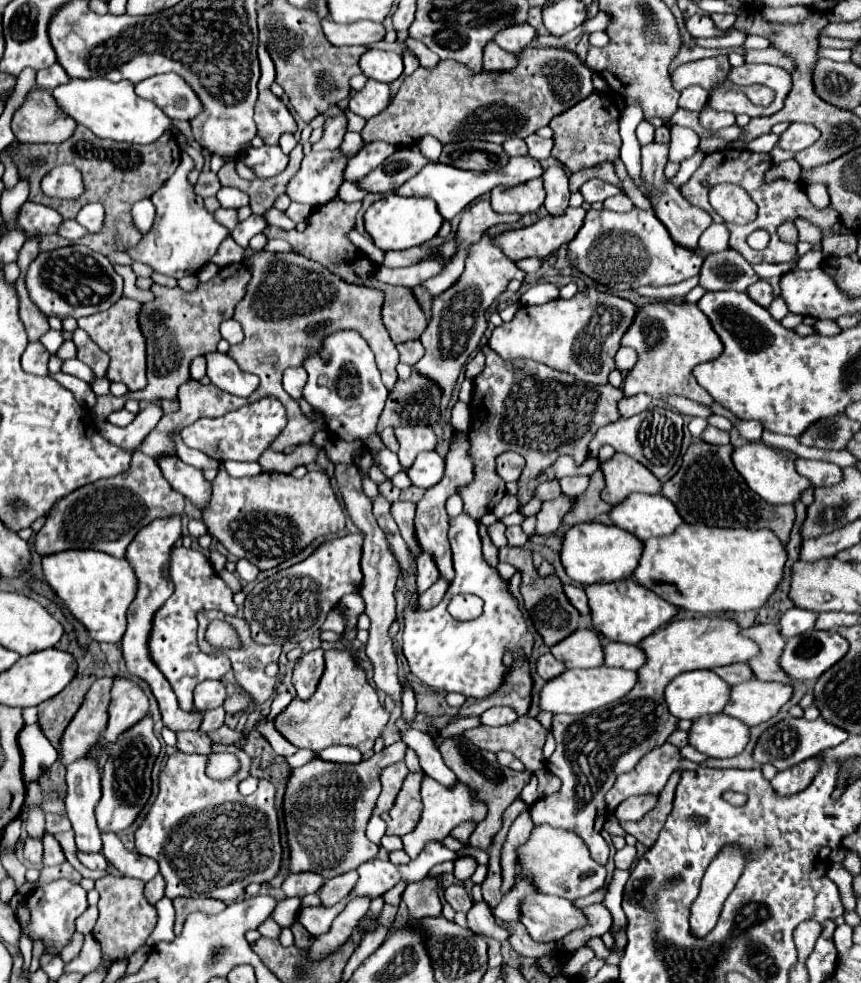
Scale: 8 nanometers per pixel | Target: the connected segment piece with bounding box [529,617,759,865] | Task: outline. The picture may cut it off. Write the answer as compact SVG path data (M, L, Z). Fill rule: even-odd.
M719 617L671 621L669 625L657 629L651 637L645 637L641 647L647 653L647 663L637 671L637 685L629 695L583 717L553 717L557 749L549 757L547 769L561 779L561 789L549 797L537 799L529 807L533 825L547 823L551 827L575 831L587 843L591 857L599 865L605 865L609 857L609 845L601 835L607 815L603 795L611 789L619 773L631 771L645 753L661 747L677 729L679 721L667 711L667 703L663 699L667 683L685 671L745 663L759 653L759 645L741 635L741 627L733 619Z

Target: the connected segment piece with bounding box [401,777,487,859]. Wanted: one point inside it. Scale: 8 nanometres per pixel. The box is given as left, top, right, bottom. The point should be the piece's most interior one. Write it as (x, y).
(445, 808)

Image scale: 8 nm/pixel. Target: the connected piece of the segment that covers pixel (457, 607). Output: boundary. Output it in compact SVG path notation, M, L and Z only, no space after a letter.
M471 594L457 595L452 598L447 610L455 619L469 621L481 615L483 601L479 597Z

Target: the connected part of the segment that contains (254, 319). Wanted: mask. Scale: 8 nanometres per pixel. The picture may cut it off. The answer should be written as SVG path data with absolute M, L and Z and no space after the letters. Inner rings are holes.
M259 251L247 259L243 265L251 271L251 281L247 285L245 297L239 301L235 309L235 319L241 323L245 331L245 339L239 345L229 349L229 357L247 373L255 373L259 377L257 391L247 399L253 403L267 395L279 399L287 409L289 423L285 431L271 443L271 449L283 451L291 445L311 443L313 435L319 429L325 429L325 419L311 421L301 413L299 403L281 385L281 375L287 367L297 367L303 363L305 355L319 349L321 339L333 331L341 329L355 329L363 335L369 343L371 351L375 353L375 361L381 371L382 382L392 391L398 380L397 363L399 353L395 343L387 335L385 325L381 323L379 309L383 305L383 293L371 287L359 287L343 283L337 275L333 275L327 267L319 265L317 261L305 259L297 253L269 253Z

